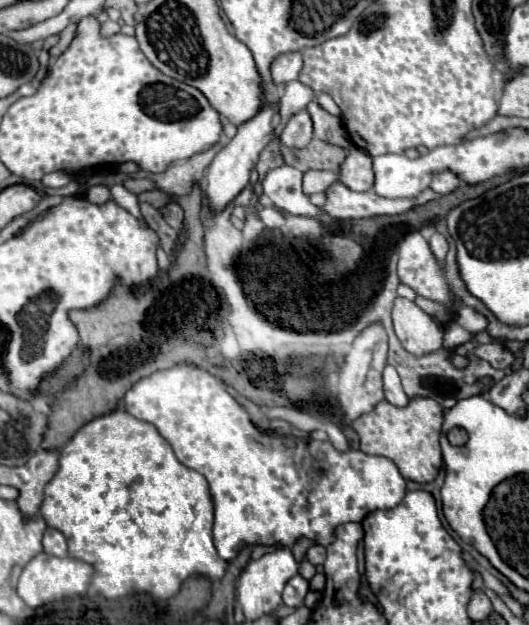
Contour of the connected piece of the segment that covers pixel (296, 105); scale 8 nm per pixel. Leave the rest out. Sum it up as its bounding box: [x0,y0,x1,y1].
[279,81,315,125]

